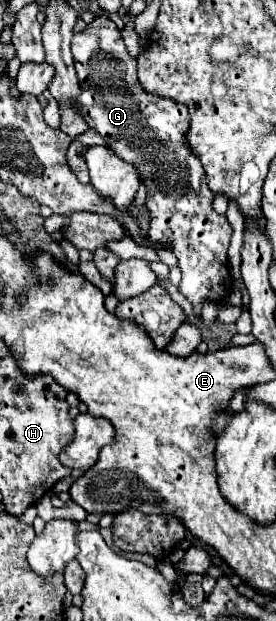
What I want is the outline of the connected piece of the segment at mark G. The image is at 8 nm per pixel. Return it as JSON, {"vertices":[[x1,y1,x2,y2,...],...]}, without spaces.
{"vertices":[[96,17,90,25,86,25,84,31,76,33,72,45,72,55,74,55,74,65,76,73,80,79,80,113,86,119,90,129,96,129,108,143,112,151,118,153,118,157,126,159,132,163,140,179,146,183,148,197,146,197,146,207,150,211,150,229,148,229,148,239,150,241,168,241,172,253,178,259,178,267,182,271,182,283,180,283,180,293,194,305,194,311,200,313,204,301,214,301,218,303,220,297,230,293,232,287,232,277,228,271,228,245,230,245,230,235,232,227,224,215,218,215,212,209,212,191,206,187,206,175,202,171,202,165,198,163,198,157,186,147,186,139,182,135,190,127,190,115,184,105,174,102,158,95,146,93,140,83,138,83,138,71,136,71,136,59,128,55,126,45,122,41,120,29,116,23,108,17]]}

